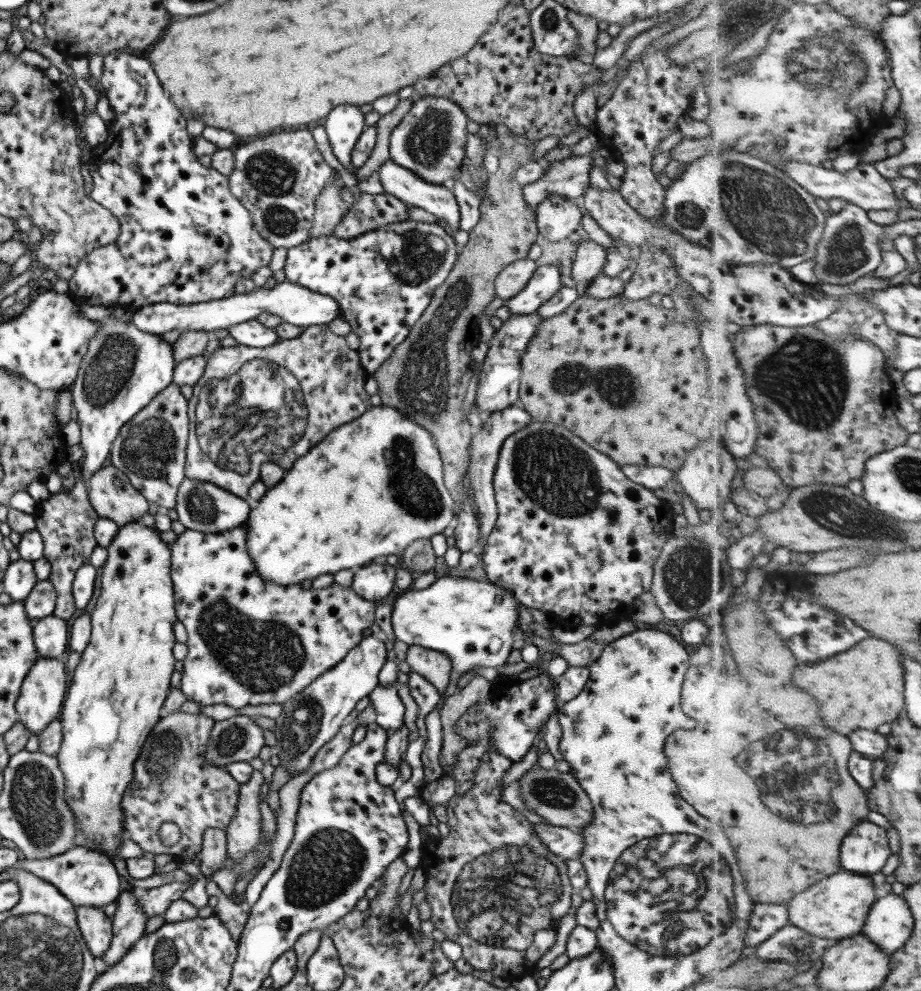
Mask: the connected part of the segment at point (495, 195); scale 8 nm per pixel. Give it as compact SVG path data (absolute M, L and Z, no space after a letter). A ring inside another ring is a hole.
M516 144L508 154L498 153L497 170L488 174L487 187L483 188L478 206L478 221L471 230L467 231L468 240L458 251L447 278L433 290L427 308L421 312L421 316L412 325L411 332L407 334L405 340L399 342L391 352L391 356L371 374L377 381L376 394L381 398L381 403L391 409L396 409L403 417L407 417L416 426L431 434L433 445L442 463L444 485L453 499L454 517L461 509L461 498L457 491L461 491L461 477L463 477L463 473L466 473L470 442L475 436L475 432L471 432L471 426L463 414L463 399L473 373L471 350L479 342L479 318L485 310L485 306L496 297L493 292L495 276L514 260L525 259L529 247L535 243L535 238L538 236L536 210L531 210L525 204L522 187L512 181L513 172L531 160L532 152L531 148L527 148L523 144Z

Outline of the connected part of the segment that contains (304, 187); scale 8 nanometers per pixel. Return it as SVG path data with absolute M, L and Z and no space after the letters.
M310 129L273 132L233 147L235 168L227 177L229 191L249 211L253 229L273 248L291 248L305 242L313 222L315 197L334 178L311 137Z

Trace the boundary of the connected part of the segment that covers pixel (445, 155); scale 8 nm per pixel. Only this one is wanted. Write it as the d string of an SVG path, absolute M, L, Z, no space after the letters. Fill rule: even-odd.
M419 96L405 116L393 127L388 138L388 153L395 164L411 170L423 182L450 185L462 164L468 118L457 103L445 97Z

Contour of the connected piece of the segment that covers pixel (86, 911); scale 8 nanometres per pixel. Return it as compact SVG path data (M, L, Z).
M78 906L74 908L75 923L83 944L94 957L101 958L111 941L111 924L102 908Z

